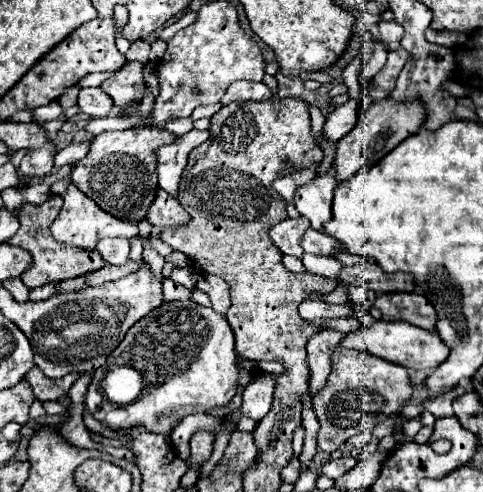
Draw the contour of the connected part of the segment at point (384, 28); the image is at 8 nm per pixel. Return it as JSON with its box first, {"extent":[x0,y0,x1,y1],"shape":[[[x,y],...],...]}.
{"extent":[380,20,404,44],"shape":[[[380,20],[380,36],[386,44],[398,42],[404,36],[404,28],[396,20]]]}

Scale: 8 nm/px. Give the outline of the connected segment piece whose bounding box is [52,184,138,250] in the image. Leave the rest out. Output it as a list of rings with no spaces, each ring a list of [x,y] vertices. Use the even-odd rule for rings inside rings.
[[[70,184],[68,192],[62,198],[64,198],[64,206],[62,206],[58,218],[52,222],[52,236],[58,242],[78,246],[78,248],[84,248],[84,250],[94,250],[96,244],[104,238],[132,238],[132,236],[138,236],[136,224],[132,224],[128,220],[120,220],[116,216],[112,218],[108,212],[104,212],[100,206],[96,206],[86,194],[82,194],[74,184]]]

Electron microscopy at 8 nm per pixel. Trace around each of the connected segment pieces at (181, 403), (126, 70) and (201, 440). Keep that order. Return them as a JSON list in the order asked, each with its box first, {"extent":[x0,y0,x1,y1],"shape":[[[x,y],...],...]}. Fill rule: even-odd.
[{"extent":[84,300,238,434],"shape":[[[174,300],[174,302],[160,304],[156,312],[150,312],[148,316],[144,316],[144,320],[140,320],[140,324],[134,324],[128,330],[128,336],[124,336],[116,352],[108,356],[108,364],[104,364],[104,368],[98,368],[92,374],[92,382],[88,386],[84,402],[86,402],[88,412],[92,412],[92,416],[108,428],[126,430],[132,426],[144,426],[150,432],[170,434],[174,424],[180,422],[188,414],[210,412],[214,408],[228,406],[232,396],[236,394],[236,384],[238,384],[238,366],[236,366],[236,352],[234,352],[234,334],[226,318],[216,314],[212,308],[202,308],[200,304],[192,300]],[[112,366],[132,366],[134,370],[140,370],[142,394],[132,404],[118,406],[102,394],[100,382],[104,380],[104,376],[108,374]]]},{"extent":[102,62,144,106],"shape":[[[126,62],[112,78],[102,82],[102,90],[114,100],[116,106],[126,106],[134,100],[142,100],[142,86],[144,86],[144,62]]]},{"extent":[188,432,214,470],"shape":[[[196,432],[192,436],[190,458],[188,458],[188,466],[190,468],[194,468],[194,470],[200,470],[202,468],[202,464],[212,454],[212,442],[214,442],[214,436],[210,432]]]}]

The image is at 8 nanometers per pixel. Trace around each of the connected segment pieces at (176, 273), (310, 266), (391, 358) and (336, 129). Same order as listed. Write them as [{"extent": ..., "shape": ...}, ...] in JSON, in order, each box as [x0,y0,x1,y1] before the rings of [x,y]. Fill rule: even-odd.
[{"extent":[170,267,200,290],"shape":[[[192,267],[188,268],[175,268],[171,275],[170,278],[183,285],[186,286],[187,288],[190,288],[191,290],[196,287],[196,282],[198,281],[200,277],[200,273],[197,270],[194,270]]]},{"extent":[302,253,343,279],"shape":[[[309,253],[303,254],[302,262],[306,271],[336,279],[338,279],[339,273],[343,267],[342,263],[335,259],[335,257],[313,255]]]},{"extent":[340,320,450,370],"shape":[[[376,320],[368,328],[360,328],[356,332],[350,332],[344,336],[340,342],[340,348],[348,350],[368,350],[370,354],[384,358],[388,362],[400,364],[408,370],[432,370],[440,362],[444,362],[450,354],[448,346],[440,340],[436,332],[422,330],[418,326],[412,326],[408,322],[386,322],[386,320]]]},{"extent":[323,98,358,142],"shape":[[[350,98],[346,104],[338,106],[330,116],[327,116],[323,135],[330,142],[338,142],[356,126],[356,120],[358,120],[358,104],[356,104],[356,100]]]}]

